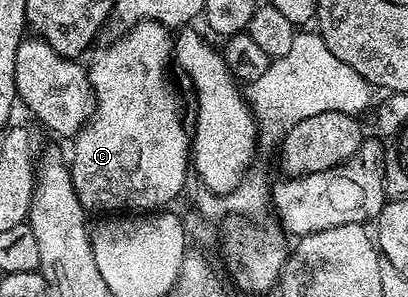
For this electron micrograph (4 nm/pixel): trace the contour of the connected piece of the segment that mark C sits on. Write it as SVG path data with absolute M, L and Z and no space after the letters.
M144 19L140 23L134 24L133 27L129 28L125 33L126 35L122 35L119 37L115 43L110 43L106 48L103 49L102 52L99 53L98 56L95 57L91 63L88 63L88 74L90 77L90 88L94 91L94 114L91 118L87 119L86 124L82 126L82 128L78 131L77 135L74 136L72 140L72 146L74 146L74 160L71 158L69 160L68 166L70 169L70 176L72 177L72 181L74 182L74 188L76 189L76 193L78 194L78 199L81 201L83 208L91 209L90 207L95 207L96 210L102 211L106 210L106 213L153 213L159 209L165 208L167 205L170 205L170 202L173 201L174 198L177 197L178 194L182 191L182 186L186 183L186 171L191 170L192 167L192 135L188 130L187 124L186 127L182 124L182 107L178 104L178 99L176 96L170 92L170 87L166 84L166 62L169 64L172 59L172 31L171 28L166 27L163 23L156 23L153 19Z

